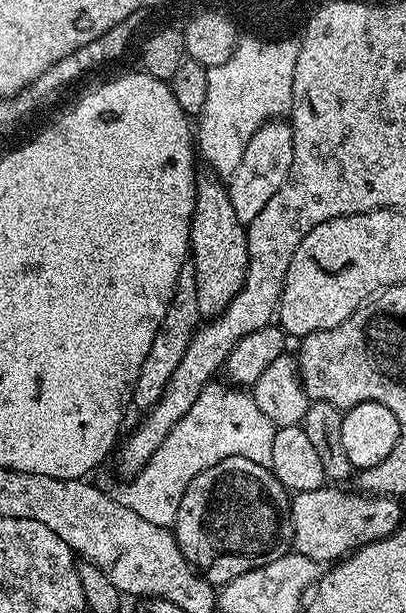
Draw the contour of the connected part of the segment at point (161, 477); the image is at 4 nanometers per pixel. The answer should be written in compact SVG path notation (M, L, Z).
M211 382L201 389L199 398L195 398L191 410L187 410L187 414L183 414L183 418L175 422L171 434L167 434L167 438L159 446L159 450L155 450L149 463L138 470L130 479L133 480L130 484L123 485L115 492L115 499L123 506L127 506L127 510L135 510L139 518L147 518L147 522L160 528L172 529L177 523L179 502L183 502L183 494L187 486L191 486L191 478L195 478L195 474L215 466L215 462L223 462L223 458L251 458L251 462L266 466L271 462L271 446L275 443L277 425L271 422L271 418L267 418L267 414L263 414L263 410L259 410L259 406L255 406L248 391L225 382L217 383Z

